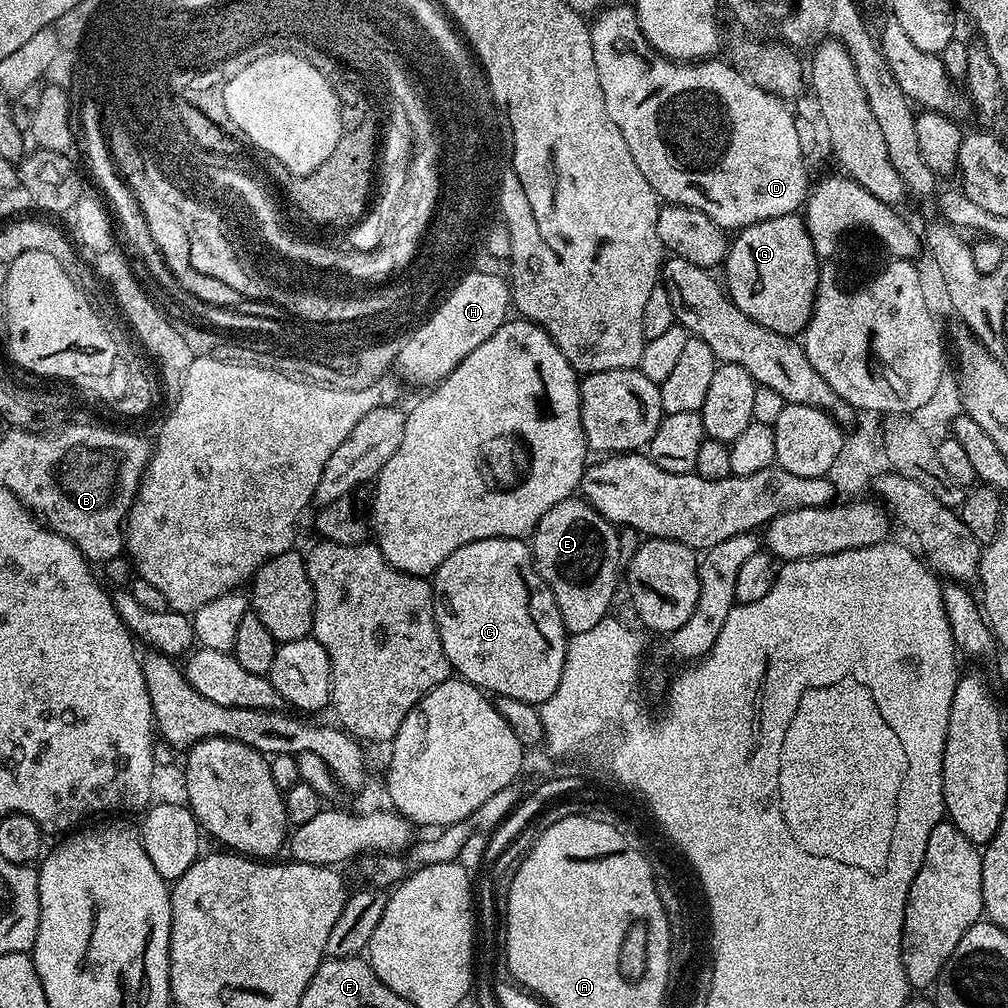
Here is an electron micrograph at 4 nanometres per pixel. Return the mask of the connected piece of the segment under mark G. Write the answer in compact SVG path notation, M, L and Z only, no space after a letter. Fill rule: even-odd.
M791 212L739 229L728 245L722 280L728 298L742 310L742 314L746 314L746 318L754 318L754 322L766 326L766 330L796 338L812 317L820 285L821 263L803 215Z

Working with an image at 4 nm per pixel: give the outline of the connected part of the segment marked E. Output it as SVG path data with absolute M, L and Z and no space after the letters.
M583 498L558 502L558 506L538 522L530 537L532 558L554 594L565 632L591 630L609 615L611 608L608 607L616 596L616 571L622 568L619 534L614 525L599 516Z

